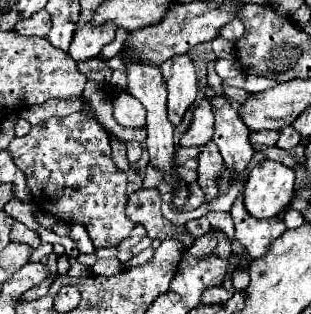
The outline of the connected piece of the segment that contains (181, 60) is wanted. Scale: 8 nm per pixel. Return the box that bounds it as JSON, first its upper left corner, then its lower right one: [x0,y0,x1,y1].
[161,55,197,127]

